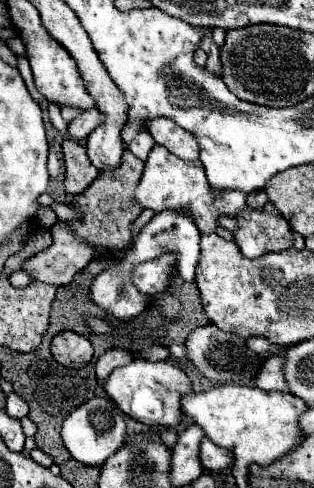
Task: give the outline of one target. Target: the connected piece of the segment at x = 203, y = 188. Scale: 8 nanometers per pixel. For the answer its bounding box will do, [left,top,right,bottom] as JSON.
[134,144,246,234]

